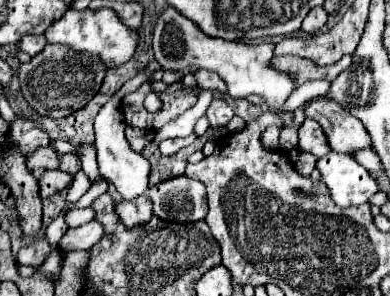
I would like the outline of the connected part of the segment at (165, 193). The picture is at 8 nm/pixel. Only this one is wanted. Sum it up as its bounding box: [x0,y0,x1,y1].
[147,176,207,222]

